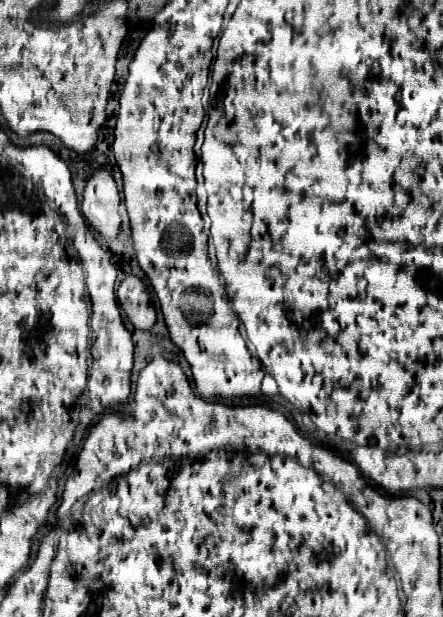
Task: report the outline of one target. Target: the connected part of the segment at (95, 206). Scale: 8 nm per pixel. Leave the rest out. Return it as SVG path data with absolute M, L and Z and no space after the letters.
M98 171L88 179L84 201L82 201L82 213L88 219L88 223L94 227L96 233L100 233L104 239L118 239L120 237L120 215L118 215L118 189L116 181L108 171Z

